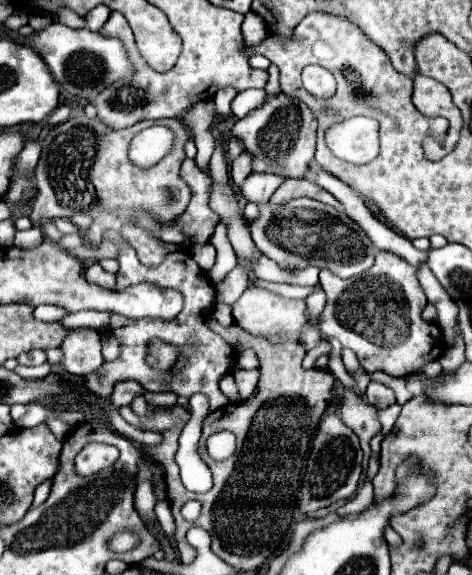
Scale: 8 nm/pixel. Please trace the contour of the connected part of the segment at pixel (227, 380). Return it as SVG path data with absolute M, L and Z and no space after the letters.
M227 374L223 380L221 380L221 390L223 390L223 394L233 402L235 398L237 398L237 386L235 386L235 380L233 380L233 376L231 374Z

